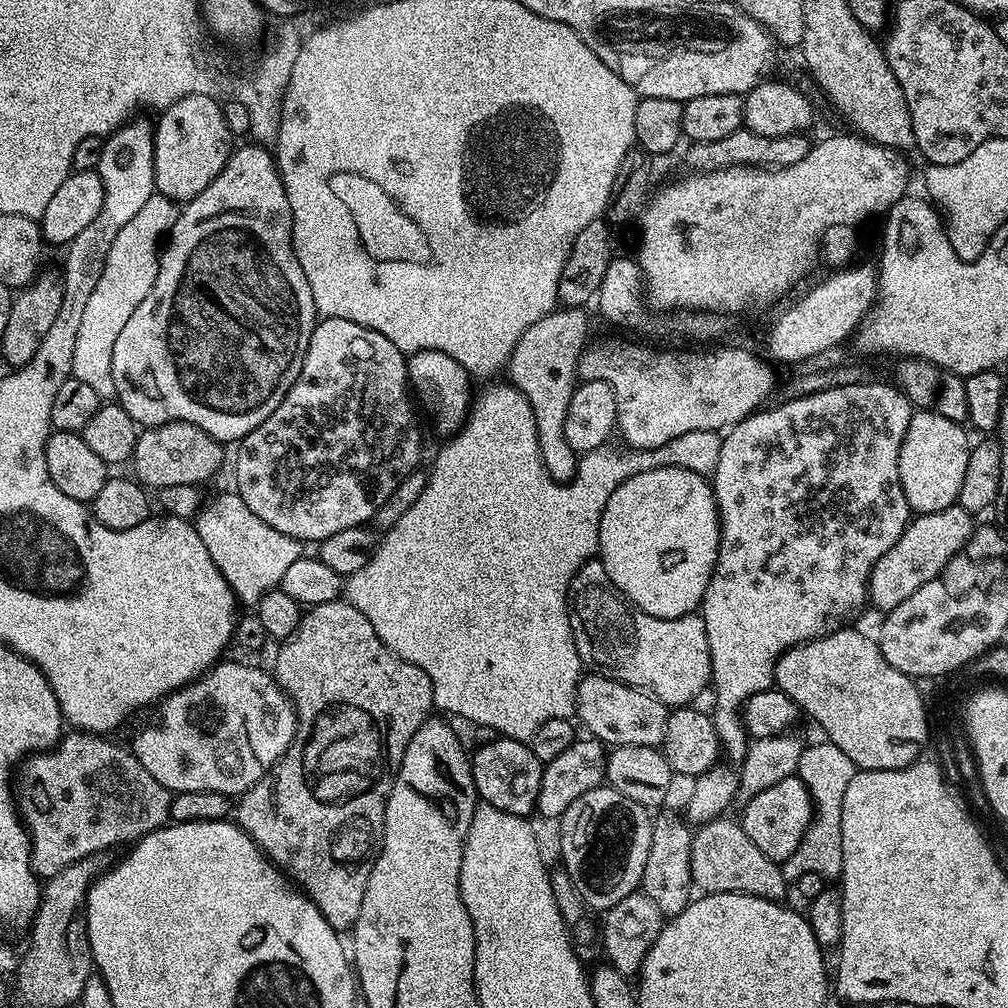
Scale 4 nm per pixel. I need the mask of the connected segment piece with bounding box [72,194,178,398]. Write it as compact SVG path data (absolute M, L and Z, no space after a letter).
M153 194L118 230L118 238L114 238L114 246L110 246L110 254L106 254L106 266L102 270L102 278L98 278L98 286L94 286L94 294L86 301L86 310L82 314L82 326L78 326L78 342L74 342L74 362L72 376L86 382L102 398L116 395L112 359L114 358L114 342L118 342L118 333L126 326L126 318L142 306L142 298L150 294L154 282L158 278L158 266L162 241L171 232L178 208L173 201L159 194Z

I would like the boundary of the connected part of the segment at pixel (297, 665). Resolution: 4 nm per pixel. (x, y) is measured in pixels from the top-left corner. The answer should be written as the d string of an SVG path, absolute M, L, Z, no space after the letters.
M343 599L311 605L301 615L300 624L294 630L294 634L283 641L276 648L276 652L274 679L280 685L280 689L288 695L293 708L296 709L296 737L292 739L292 745L286 750L282 759L249 792L245 792L243 796L239 797L237 804L240 805L237 808L235 805L234 820L240 825L242 831L260 847L260 851L278 866L281 873L287 874L289 877L292 875L301 884L299 887L303 889L308 899L320 909L329 926L335 928L337 933L344 934L356 926L362 894L366 890L368 875L373 866L372 859L374 853L379 849L382 839L384 807L392 789L392 781L406 754L406 746L410 742L410 738L414 738L416 731L422 727L425 720L429 719L431 712L428 711L433 711L432 680L418 666L406 662L391 652L378 638L374 626L370 626L366 614L362 614L353 604L347 603Z

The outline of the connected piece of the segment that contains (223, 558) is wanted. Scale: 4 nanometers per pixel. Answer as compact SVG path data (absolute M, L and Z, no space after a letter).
M235 492L220 494L205 506L203 503L194 523L211 560L218 566L233 595L248 606L255 605L261 595L275 589L285 576L287 567L300 560L306 550L301 541L262 522Z

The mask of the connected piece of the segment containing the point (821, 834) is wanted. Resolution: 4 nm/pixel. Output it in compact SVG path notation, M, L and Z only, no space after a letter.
M831 742L823 743L809 743L796 767L796 775L806 786L814 805L814 811L812 821L808 824L798 850L794 850L794 854L790 854L790 858L782 862L784 878L788 882L795 882L798 878L802 878L802 874L818 874L825 882L832 882L844 870L842 798L846 798L846 790L850 787L850 782L854 782L858 769L854 762L850 762L850 758L846 758L844 751L838 750L838 746L834 746Z

